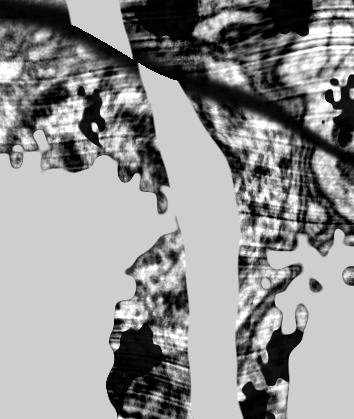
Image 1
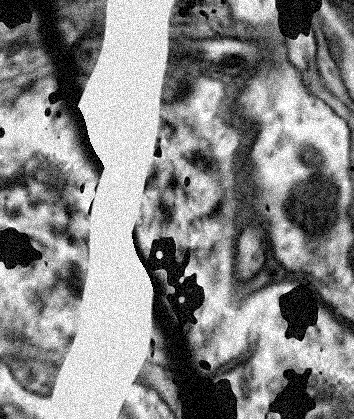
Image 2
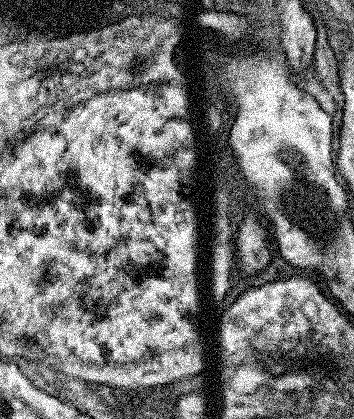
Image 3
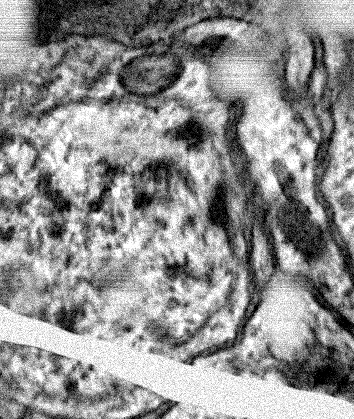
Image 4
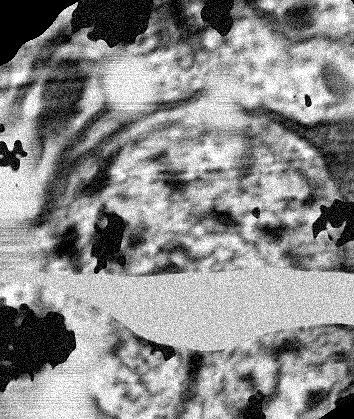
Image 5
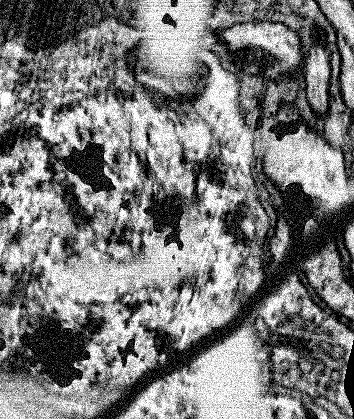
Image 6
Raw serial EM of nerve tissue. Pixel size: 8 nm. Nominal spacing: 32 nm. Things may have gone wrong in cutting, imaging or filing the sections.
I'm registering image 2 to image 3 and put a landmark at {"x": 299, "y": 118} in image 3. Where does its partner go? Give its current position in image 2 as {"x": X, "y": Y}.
{"x": 318, "y": 123}

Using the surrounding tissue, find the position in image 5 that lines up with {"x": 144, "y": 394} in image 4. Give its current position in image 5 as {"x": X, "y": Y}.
{"x": 275, "y": 144}

